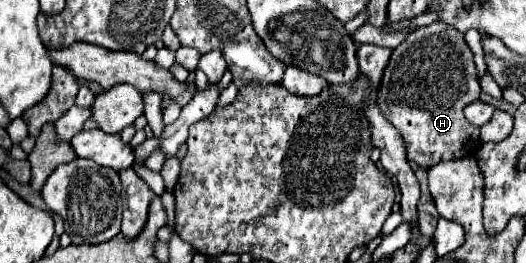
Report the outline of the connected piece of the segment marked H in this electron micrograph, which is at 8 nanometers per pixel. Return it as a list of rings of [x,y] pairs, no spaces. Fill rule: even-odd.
[[[435,22],[417,28],[409,40],[393,50],[381,80],[381,90],[377,92],[377,102],[389,122],[401,130],[407,144],[407,158],[421,168],[431,168],[441,160],[473,156],[481,148],[479,128],[463,114],[463,108],[477,102],[479,94],[481,86],[473,52],[463,34],[457,34],[453,26]]]

